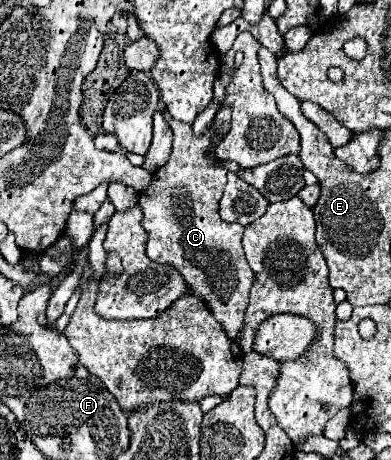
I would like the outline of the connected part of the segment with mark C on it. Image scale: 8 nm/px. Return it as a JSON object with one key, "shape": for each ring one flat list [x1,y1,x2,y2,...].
{"shape":[[163,111,163,115,173,129,173,151,169,161,153,173,149,187,139,193,143,227,149,233,147,255,153,261,175,265,191,293,197,295,221,323,225,335,239,343,253,271,247,265,241,247,243,227,237,223,225,223,219,217,219,201,227,183,227,169,217,159,213,141,215,135,225,137,231,131,231,123,213,121,203,135,195,135,191,123,177,121,167,111]]}

